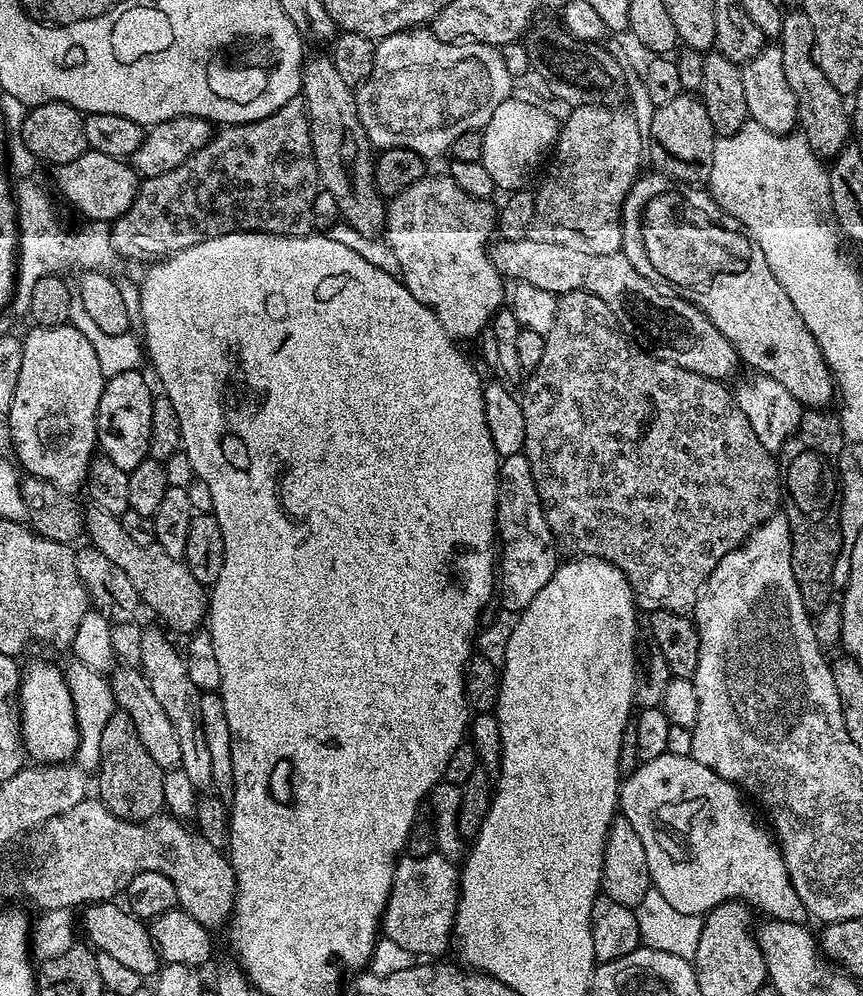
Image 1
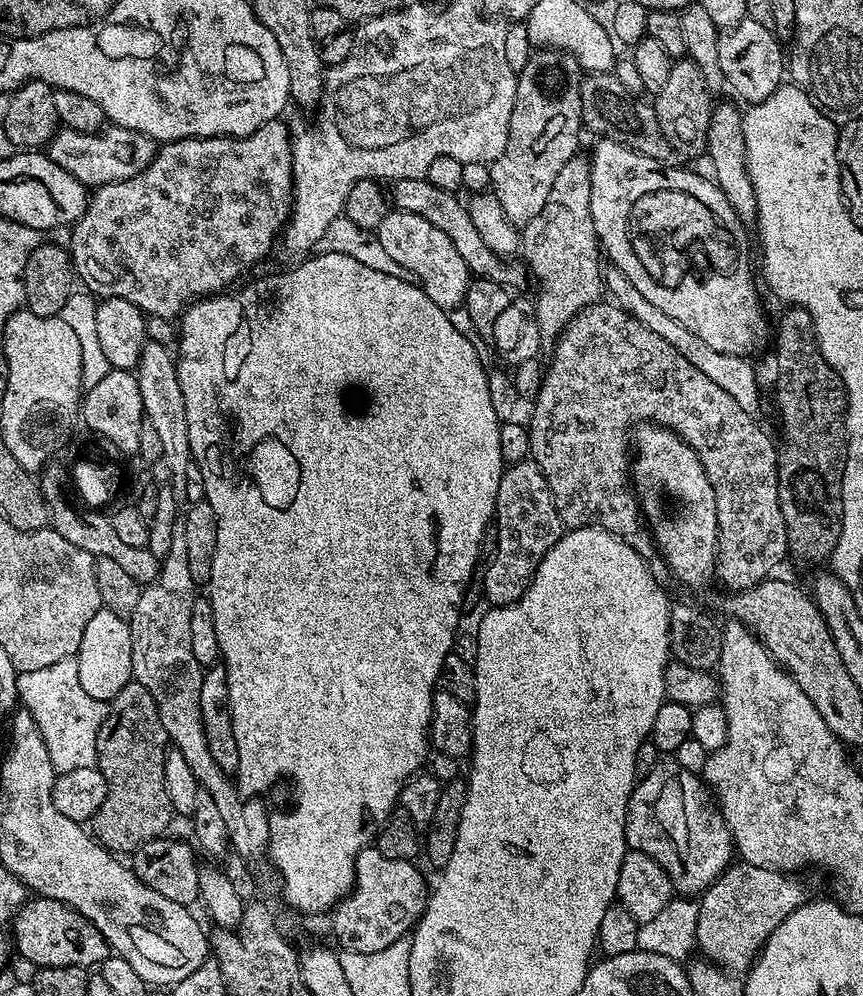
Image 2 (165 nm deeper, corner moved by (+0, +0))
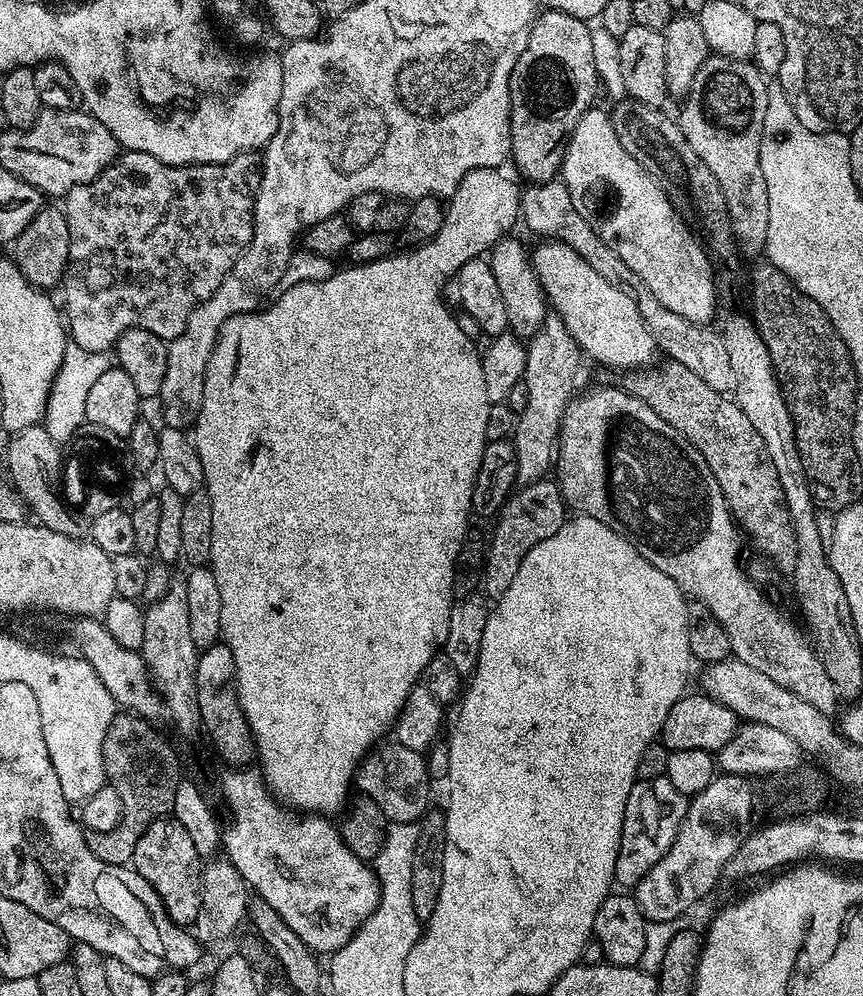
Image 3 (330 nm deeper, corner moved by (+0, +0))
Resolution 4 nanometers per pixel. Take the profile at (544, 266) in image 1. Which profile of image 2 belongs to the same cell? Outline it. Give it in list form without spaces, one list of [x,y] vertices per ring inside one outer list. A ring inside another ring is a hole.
[[[423,176],[393,180],[390,184],[391,207],[402,212],[418,214],[434,226],[438,226],[438,230],[442,230],[446,238],[454,242],[454,250],[462,254],[462,262],[466,262],[469,273],[473,277],[490,278],[494,282],[503,284],[509,290],[517,290],[516,288],[522,287],[524,283],[529,283],[530,273],[519,259],[494,254],[494,250],[490,250],[490,246],[486,246],[486,242],[478,238],[478,229],[474,226],[474,222],[470,222],[470,214],[465,201],[459,200],[460,198],[455,192],[447,192],[434,186]]]

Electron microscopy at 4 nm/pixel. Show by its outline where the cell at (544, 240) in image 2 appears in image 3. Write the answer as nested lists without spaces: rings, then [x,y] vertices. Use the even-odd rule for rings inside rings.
[[[555,314],[549,315],[543,328],[527,341],[526,351],[528,357],[522,381],[526,386],[526,410],[515,417],[516,429],[510,433],[514,454],[518,458],[516,483],[520,486],[545,479],[553,467],[560,419],[573,399],[572,387],[576,384],[576,371],[582,361],[580,347],[574,342],[570,330],[566,330],[564,323]]]

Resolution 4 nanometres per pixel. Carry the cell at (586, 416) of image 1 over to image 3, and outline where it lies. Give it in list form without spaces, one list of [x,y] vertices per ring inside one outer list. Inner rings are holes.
[[[668,360],[660,369],[655,368],[651,369],[651,371],[653,370],[652,376],[633,375],[636,377],[633,378],[632,385],[630,385],[632,395],[639,400],[646,401],[654,410],[654,414],[658,414],[670,426],[677,428],[702,453],[726,498],[728,509],[732,511],[739,527],[745,533],[748,531],[752,535],[752,540],[760,547],[761,554],[778,571],[791,574],[798,562],[798,542],[790,522],[790,510],[786,506],[778,470],[774,470],[774,462],[770,462],[770,454],[766,454],[766,442],[758,435],[758,430],[754,430],[754,426],[750,426],[750,418],[746,418],[746,414],[742,414],[735,399],[706,386],[706,382],[702,382],[702,378],[698,378],[690,370],[686,370],[686,366]]]

